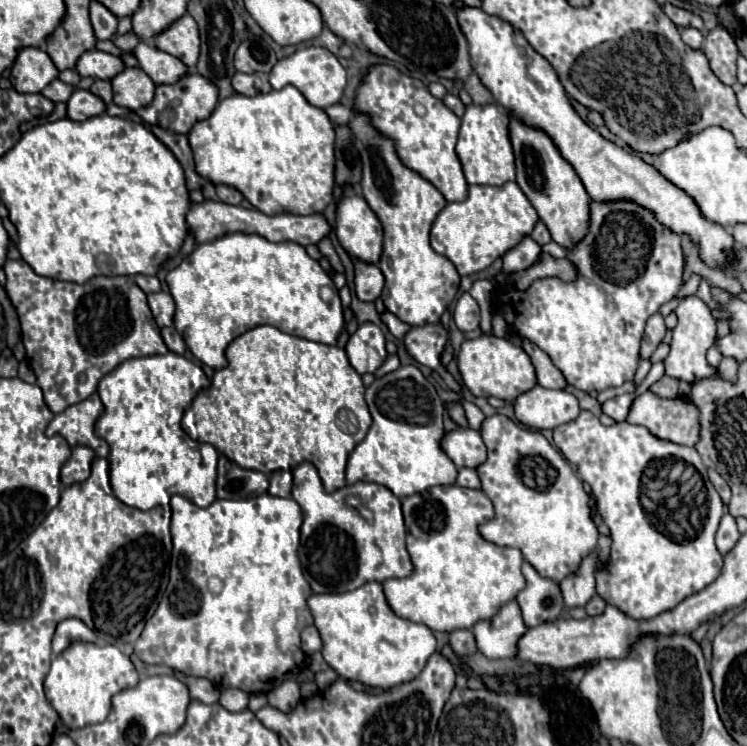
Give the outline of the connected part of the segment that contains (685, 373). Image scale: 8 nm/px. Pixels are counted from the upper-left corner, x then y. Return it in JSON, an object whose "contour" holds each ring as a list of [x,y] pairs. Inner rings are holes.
{"contour":[[[686,297],[680,301],[676,307],[678,315],[678,325],[672,331],[672,343],[670,343],[670,353],[664,359],[666,365],[666,375],[674,377],[678,381],[688,381],[688,383],[698,383],[702,379],[714,379],[718,377],[718,367],[712,367],[706,361],[706,351],[712,347],[716,339],[716,319],[710,313],[710,307],[698,299],[698,297]]]}

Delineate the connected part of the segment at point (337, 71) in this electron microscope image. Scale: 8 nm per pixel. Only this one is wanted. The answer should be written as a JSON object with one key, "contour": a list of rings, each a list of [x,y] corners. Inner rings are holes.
{"contour":[[[304,47],[292,53],[286,59],[280,59],[276,67],[270,71],[270,85],[272,89],[282,89],[286,85],[294,85],[302,91],[302,95],[316,107],[326,109],[340,101],[344,87],[346,87],[346,69],[340,65],[334,53],[324,47]]]}

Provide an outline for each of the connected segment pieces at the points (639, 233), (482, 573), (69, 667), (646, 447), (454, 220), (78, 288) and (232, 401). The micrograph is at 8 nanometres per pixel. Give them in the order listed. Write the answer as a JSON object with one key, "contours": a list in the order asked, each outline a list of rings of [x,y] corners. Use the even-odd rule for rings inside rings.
{"contours":[[[[590,203],[592,219],[588,235],[568,253],[568,259],[578,267],[578,279],[564,283],[560,279],[538,279],[530,289],[504,293],[498,299],[500,311],[506,323],[536,343],[548,353],[552,363],[562,373],[564,381],[580,391],[604,391],[608,387],[620,387],[630,381],[640,363],[640,343],[644,325],[660,305],[672,301],[682,289],[684,259],[680,249],[680,237],[668,235],[650,211],[636,207],[636,203]]],[[[446,485],[446,487],[432,487],[428,491],[422,491],[422,493],[416,493],[412,497],[406,497],[402,499],[402,513],[404,513],[404,521],[406,521],[406,543],[408,543],[408,553],[412,557],[412,563],[414,563],[414,573],[410,577],[404,577],[404,579],[386,579],[382,583],[384,587],[384,593],[386,593],[386,599],[388,599],[388,605],[392,607],[392,611],[408,621],[414,621],[414,623],[424,623],[426,627],[430,627],[432,631],[456,631],[456,629],[472,629],[478,621],[490,621],[502,605],[510,603],[516,599],[516,595],[526,587],[526,581],[524,581],[524,575],[520,571],[522,567],[522,553],[520,549],[514,549],[514,547],[500,547],[500,545],[494,545],[490,541],[486,541],[480,533],[478,533],[478,527],[490,519],[494,519],[494,507],[492,507],[492,501],[488,499],[488,495],[482,491],[482,489],[466,489],[466,487],[460,487],[460,485]]],[[[72,643],[64,653],[52,659],[50,673],[44,681],[44,691],[50,705],[58,711],[62,723],[68,729],[78,729],[102,723],[112,707],[112,697],[124,689],[136,687],[138,681],[140,675],[134,669],[130,657],[120,653],[118,647],[100,647],[96,643]]],[[[582,411],[572,423],[556,427],[553,442],[578,467],[578,477],[592,487],[602,521],[610,527],[612,567],[610,573],[596,573],[596,591],[606,603],[616,605],[634,621],[648,621],[716,581],[722,569],[722,555],[716,549],[714,535],[724,505],[694,447],[656,439],[640,425],[614,423],[604,427],[590,411]]],[[[508,181],[502,187],[470,187],[468,199],[462,203],[448,203],[430,232],[430,243],[436,253],[448,257],[460,277],[468,277],[488,269],[494,259],[516,249],[538,221],[538,213],[522,193],[516,181]]],[[[6,261],[6,293],[18,313],[22,327],[22,343],[26,347],[26,359],[38,377],[38,385],[44,391],[44,401],[52,413],[60,413],[66,407],[88,399],[98,381],[114,371],[120,363],[132,357],[148,357],[148,355],[166,355],[168,347],[160,335],[160,327],[156,325],[152,311],[148,307],[146,293],[134,283],[132,277],[96,277],[84,285],[54,281],[40,277],[24,263]],[[86,371],[86,383],[76,383],[76,373]]],[[[260,325],[234,339],[226,349],[226,357],[228,367],[214,373],[210,387],[200,391],[190,409],[184,413],[184,431],[194,441],[214,445],[218,453],[236,461],[244,469],[264,471],[266,475],[270,475],[278,469],[292,471],[300,463],[308,461],[318,469],[328,493],[342,489],[346,485],[344,471],[348,455],[352,453],[356,443],[364,439],[366,431],[372,425],[372,417],[364,401],[362,377],[348,363],[346,351],[334,345],[314,343],[282,333],[272,325]],[[340,409],[350,409],[358,417],[360,427],[356,435],[342,433],[336,427],[336,415]]]]}

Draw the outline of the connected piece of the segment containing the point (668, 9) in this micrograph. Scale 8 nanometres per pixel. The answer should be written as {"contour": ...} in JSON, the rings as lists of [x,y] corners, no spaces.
{"contour":[[[664,5],[664,13],[674,21],[676,27],[684,29],[684,27],[694,27],[694,29],[702,29],[702,19],[686,9],[678,9],[674,5]]]}

